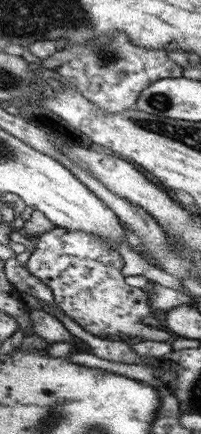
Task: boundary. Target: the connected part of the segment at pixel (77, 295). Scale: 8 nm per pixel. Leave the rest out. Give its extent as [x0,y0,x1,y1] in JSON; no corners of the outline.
[24,226,175,344]

